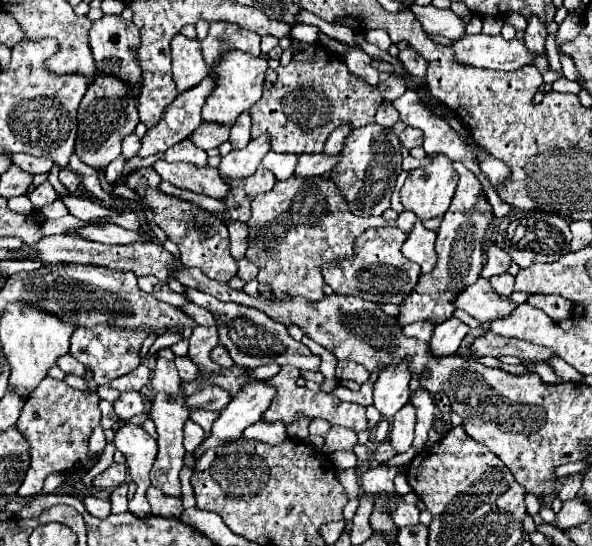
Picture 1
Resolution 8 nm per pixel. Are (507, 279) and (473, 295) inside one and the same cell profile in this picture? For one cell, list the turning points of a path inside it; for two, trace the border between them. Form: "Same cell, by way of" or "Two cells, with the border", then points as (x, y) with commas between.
Two cells, with the border (489, 279), (492, 288), (498, 294), (510, 297)

